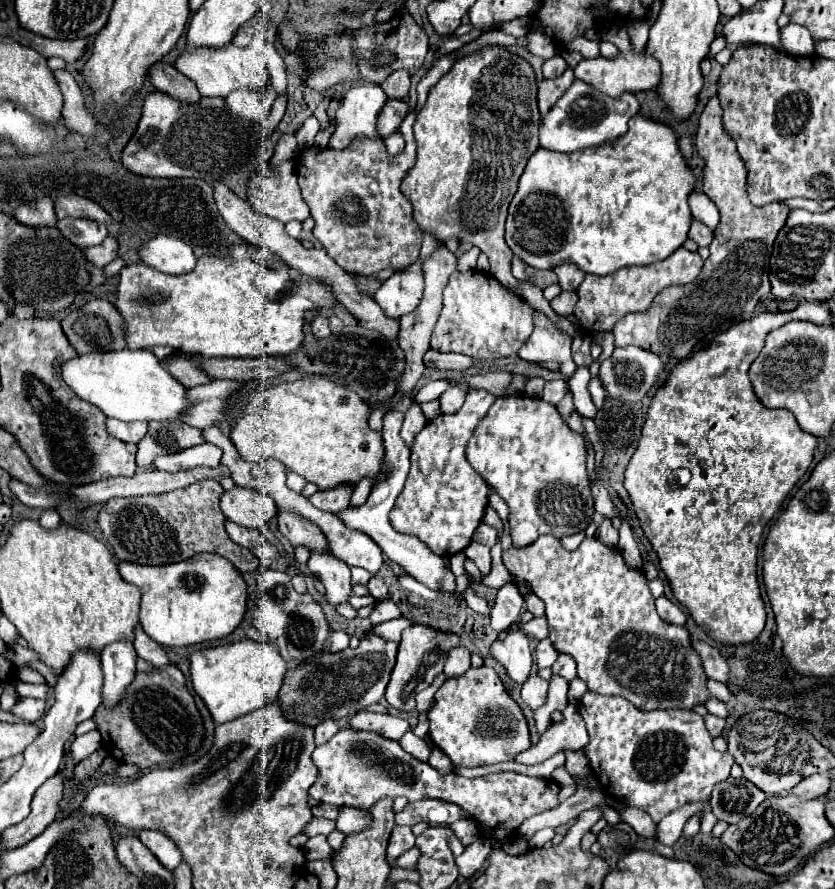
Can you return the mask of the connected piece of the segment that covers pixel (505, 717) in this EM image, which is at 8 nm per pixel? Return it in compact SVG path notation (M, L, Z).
M490 666L470 668L462 678L446 680L434 696L428 718L430 738L456 766L476 768L506 762L530 746L526 718Z

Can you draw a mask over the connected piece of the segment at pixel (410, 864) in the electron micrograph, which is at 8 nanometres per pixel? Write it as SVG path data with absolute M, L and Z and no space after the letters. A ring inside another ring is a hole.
M414 846L414 848L410 848L410 850L406 850L402 856L398 856L396 860L394 860L394 864L392 864L392 868L406 868L406 870L416 870L416 862L418 862L418 856L420 856L420 852L418 852L418 848Z

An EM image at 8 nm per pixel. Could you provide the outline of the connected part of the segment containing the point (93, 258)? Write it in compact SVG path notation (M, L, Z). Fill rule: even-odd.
M106 238L102 244L86 248L84 256L88 258L88 262L92 262L98 268L104 268L108 262L112 262L118 256L118 242L116 238Z

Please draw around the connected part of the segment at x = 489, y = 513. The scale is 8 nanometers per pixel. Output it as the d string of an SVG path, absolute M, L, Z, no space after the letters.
M486 508L486 514L484 514L484 522L488 524L488 526L494 526L496 530L498 530L498 534L500 534L500 538L502 538L502 532L504 532L504 522L500 520L500 516L498 516L498 512L494 510L494 508Z

